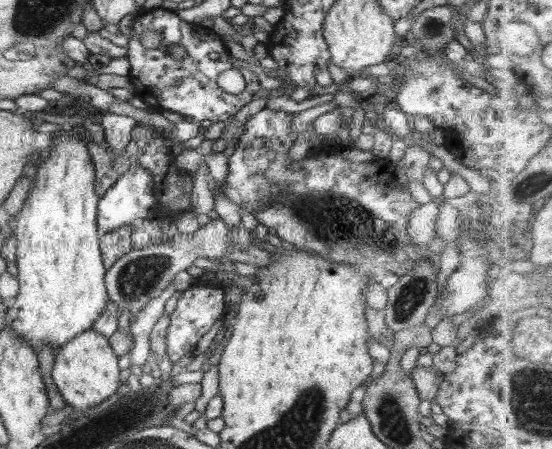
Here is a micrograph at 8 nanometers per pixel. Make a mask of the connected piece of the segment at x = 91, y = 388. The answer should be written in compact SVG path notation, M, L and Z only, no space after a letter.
M87 329L66 342L55 354L51 377L64 402L74 411L87 411L118 393L120 385L119 357L113 353L109 338L95 329Z

